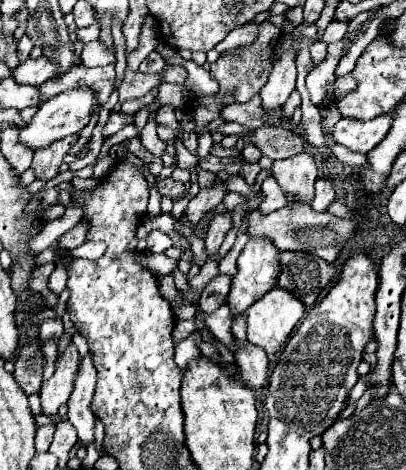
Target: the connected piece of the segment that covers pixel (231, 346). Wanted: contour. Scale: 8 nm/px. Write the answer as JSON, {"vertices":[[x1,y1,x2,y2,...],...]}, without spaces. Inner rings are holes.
{"vertices":[[225,305,215,313,215,315,203,315,205,317,205,323,209,327,209,331,231,351,235,353,235,337,231,333,231,315,229,311,225,309]]}

